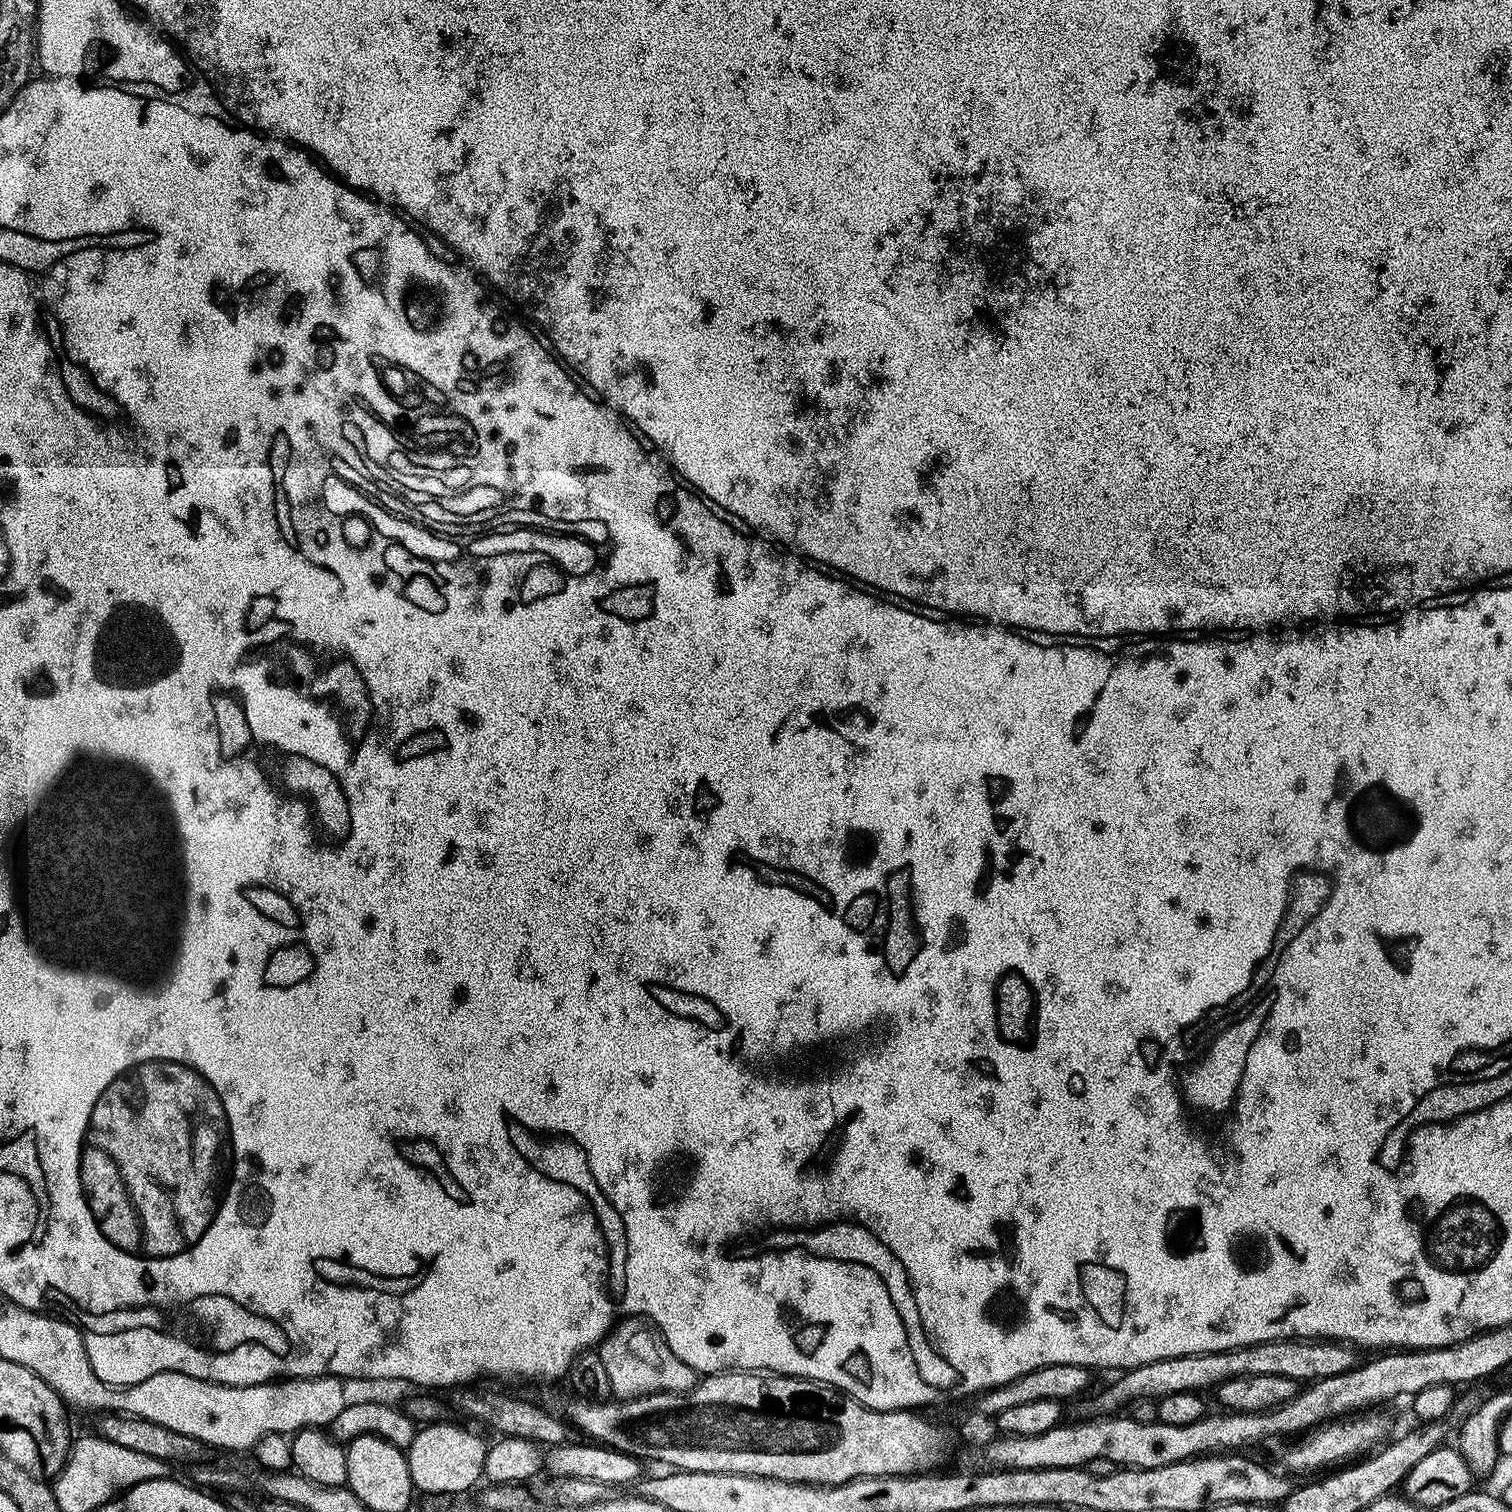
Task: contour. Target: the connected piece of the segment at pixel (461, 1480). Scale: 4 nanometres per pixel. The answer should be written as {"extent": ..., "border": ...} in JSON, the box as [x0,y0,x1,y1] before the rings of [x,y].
{"extent":[406,1424,488,1498],"border":[[[425,1424],[417,1431],[414,1442],[406,1450],[408,1465],[410,1466],[410,1478],[413,1489],[417,1493],[429,1492],[432,1498],[448,1498],[451,1492],[468,1492],[476,1483],[481,1483],[484,1475],[484,1463],[488,1453],[488,1444],[476,1432],[463,1428],[460,1424]]]}

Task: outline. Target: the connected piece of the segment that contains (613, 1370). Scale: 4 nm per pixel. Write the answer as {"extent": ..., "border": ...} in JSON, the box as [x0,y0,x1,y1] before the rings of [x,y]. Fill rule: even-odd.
{"extent":[598,1318,698,1400],"border":[[[640,1318],[617,1319],[614,1327],[600,1341],[598,1351],[602,1366],[610,1378],[612,1396],[629,1400],[651,1392],[688,1392],[698,1382],[698,1374],[674,1350],[651,1323]]]}

